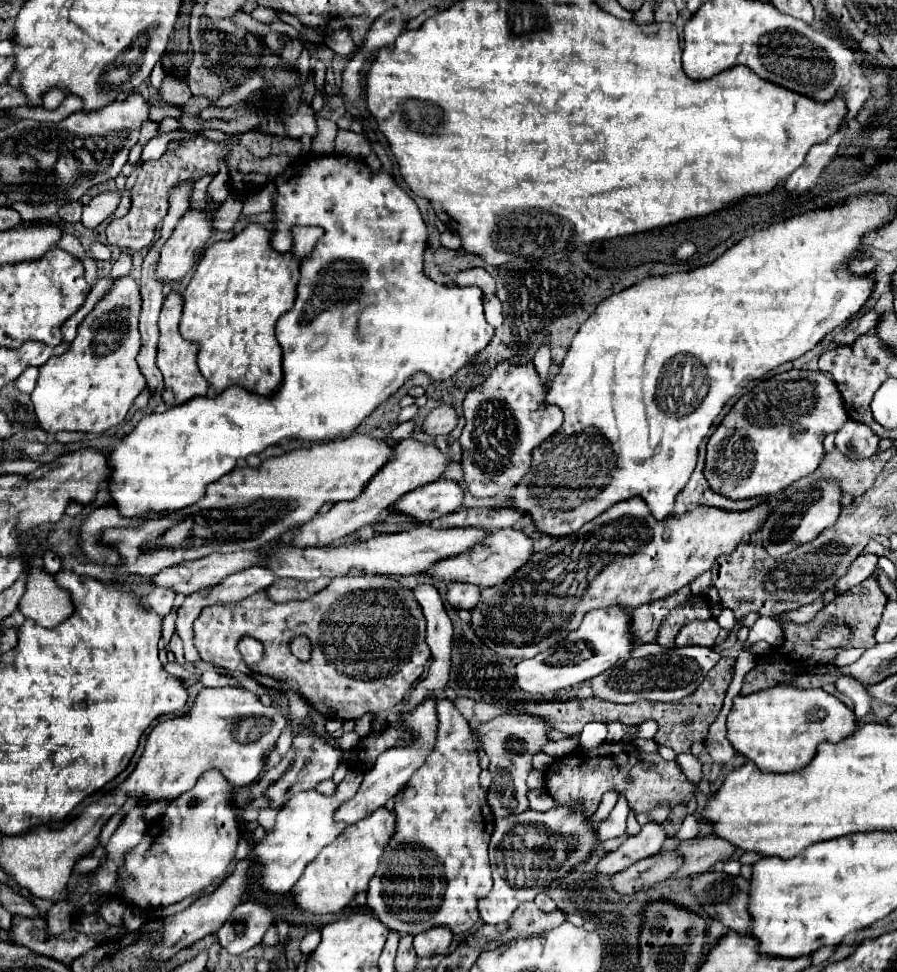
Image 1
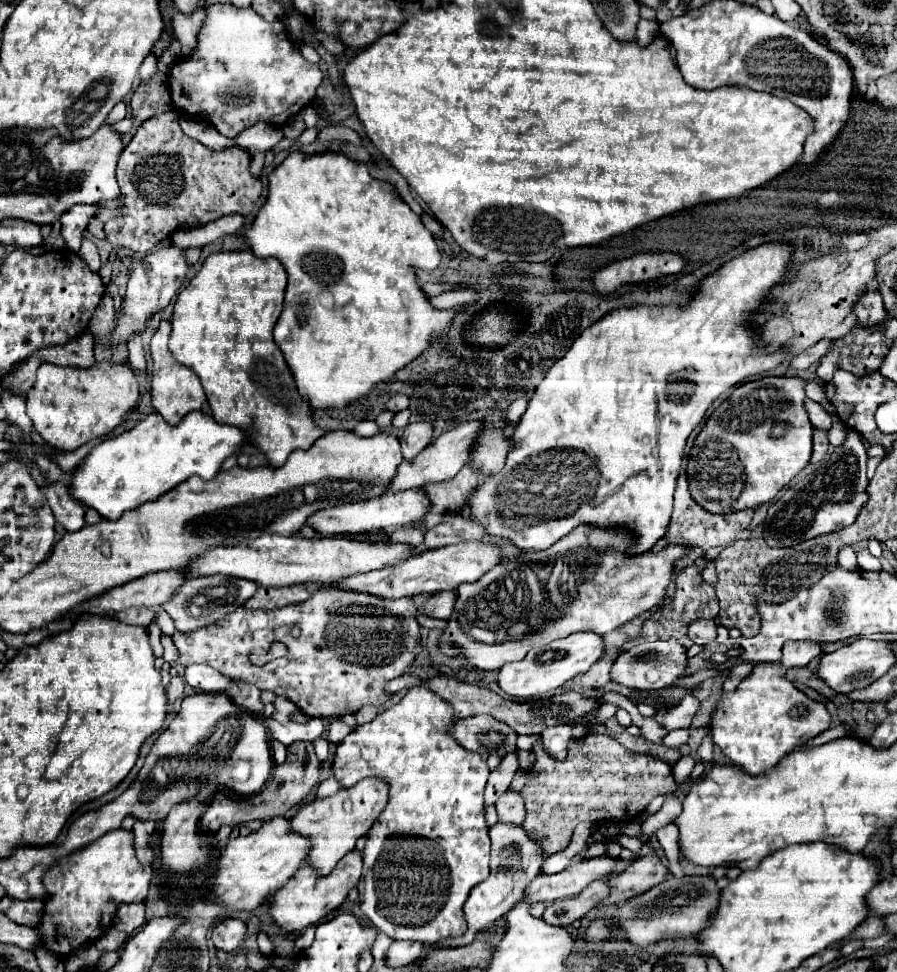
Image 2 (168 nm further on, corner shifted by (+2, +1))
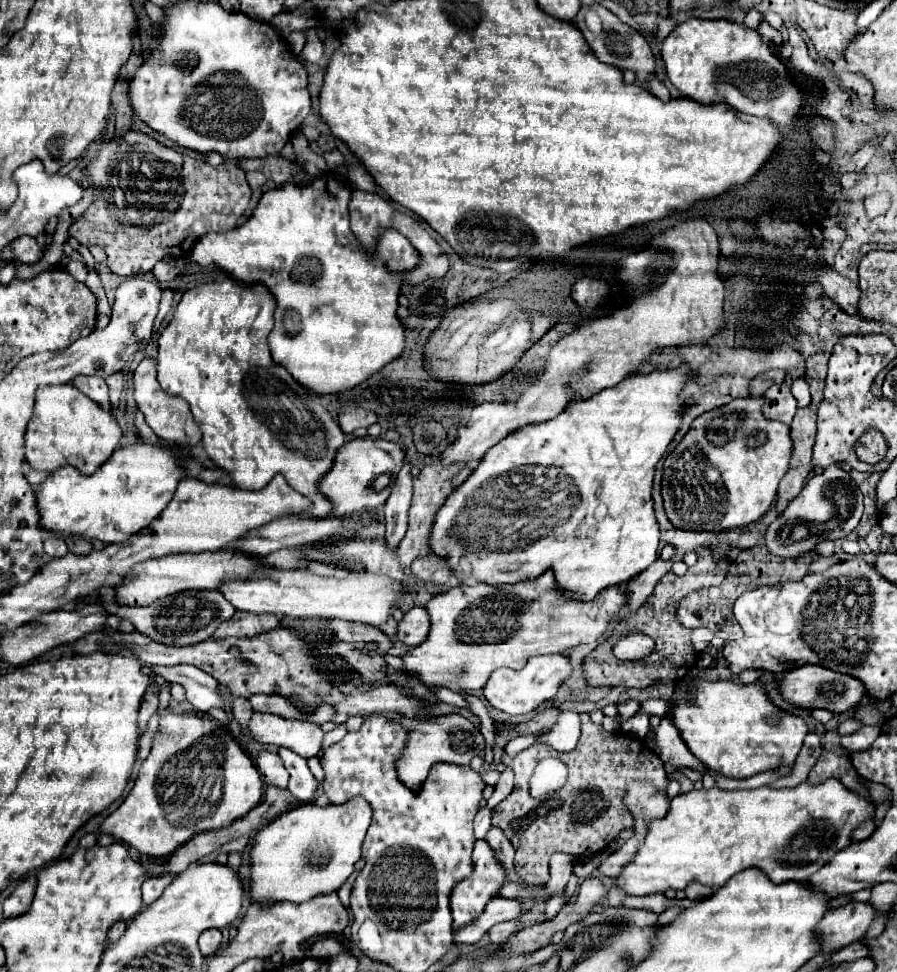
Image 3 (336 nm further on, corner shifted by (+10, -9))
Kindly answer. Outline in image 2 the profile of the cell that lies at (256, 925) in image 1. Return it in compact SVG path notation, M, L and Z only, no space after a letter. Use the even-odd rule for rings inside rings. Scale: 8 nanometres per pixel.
M226 918L218 922L218 926L212 932L212 942L218 950L232 952L238 950L248 934L248 924L240 918Z

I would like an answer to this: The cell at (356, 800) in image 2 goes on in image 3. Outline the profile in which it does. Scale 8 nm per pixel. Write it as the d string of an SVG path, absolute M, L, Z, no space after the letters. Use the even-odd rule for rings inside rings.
M364 798L350 800L346 804L330 804L326 808L316 804L300 804L284 812L284 816L278 816L272 820L272 824L266 824L258 830L254 846L250 850L250 894L252 902L270 906L276 902L304 902L320 894L332 894L338 892L340 886L348 880L348 876L354 872L356 862L362 856L362 842L366 836L366 830L370 826L372 808Z

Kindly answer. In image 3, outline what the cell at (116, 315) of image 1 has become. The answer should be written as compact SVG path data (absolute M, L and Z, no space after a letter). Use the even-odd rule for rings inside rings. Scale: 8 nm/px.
M72 384L40 386L36 404L24 434L24 458L32 470L54 472L60 466L74 466L82 474L92 474L118 448L122 430L116 418L98 408L88 396L78 394Z

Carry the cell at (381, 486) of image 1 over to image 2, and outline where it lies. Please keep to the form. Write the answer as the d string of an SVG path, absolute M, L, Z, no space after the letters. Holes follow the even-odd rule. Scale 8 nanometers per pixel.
M472 420L472 422L466 422L458 428L452 428L444 434L440 434L438 438L434 438L416 458L414 462L408 462L404 460L400 466L398 466L398 474L392 478L392 482L384 488L384 492L402 492L402 490L408 490L408 488L422 488L424 484L430 484L430 482L442 482L442 480L450 480L452 476L458 474L458 470L470 462L470 448L472 448L472 442L480 430L482 422L480 420Z

